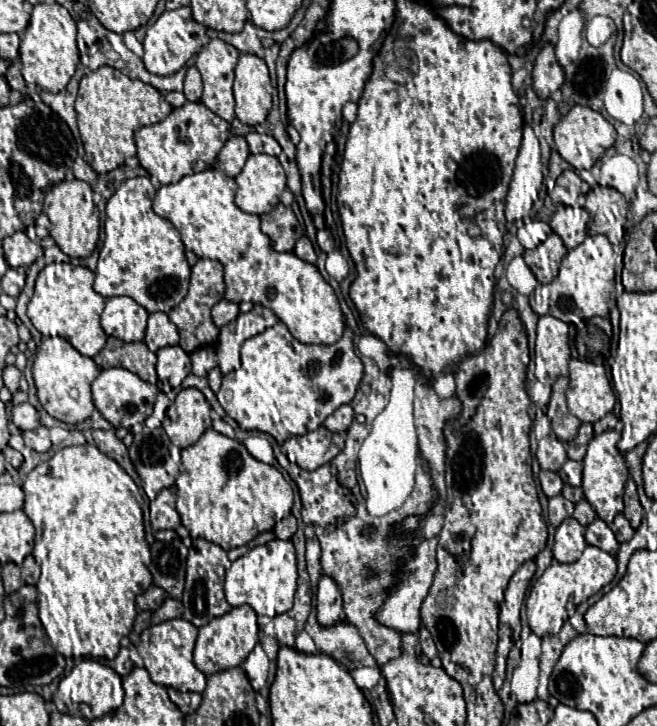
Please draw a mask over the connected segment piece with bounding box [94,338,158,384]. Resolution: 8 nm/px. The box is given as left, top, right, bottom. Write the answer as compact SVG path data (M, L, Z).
M108 338L106 346L94 356L100 368L120 366L140 376L142 380L156 384L156 354L144 346L144 342L122 342L118 338Z

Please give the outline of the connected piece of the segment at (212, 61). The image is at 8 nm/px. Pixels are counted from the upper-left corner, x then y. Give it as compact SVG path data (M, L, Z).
M210 40L196 58L196 68L204 80L202 104L226 122L234 120L232 84L238 58L240 52L222 40Z

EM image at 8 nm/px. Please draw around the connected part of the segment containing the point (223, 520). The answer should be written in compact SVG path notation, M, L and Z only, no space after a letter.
M208 428L202 438L182 450L180 476L176 478L176 510L190 536L232 550L268 532L292 510L292 488L270 464L248 454L242 442Z

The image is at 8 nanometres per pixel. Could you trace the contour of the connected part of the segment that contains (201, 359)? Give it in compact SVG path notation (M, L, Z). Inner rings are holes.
M204 346L200 348L202 352L192 352L192 374L206 378L208 372L216 366L216 352L214 346Z

